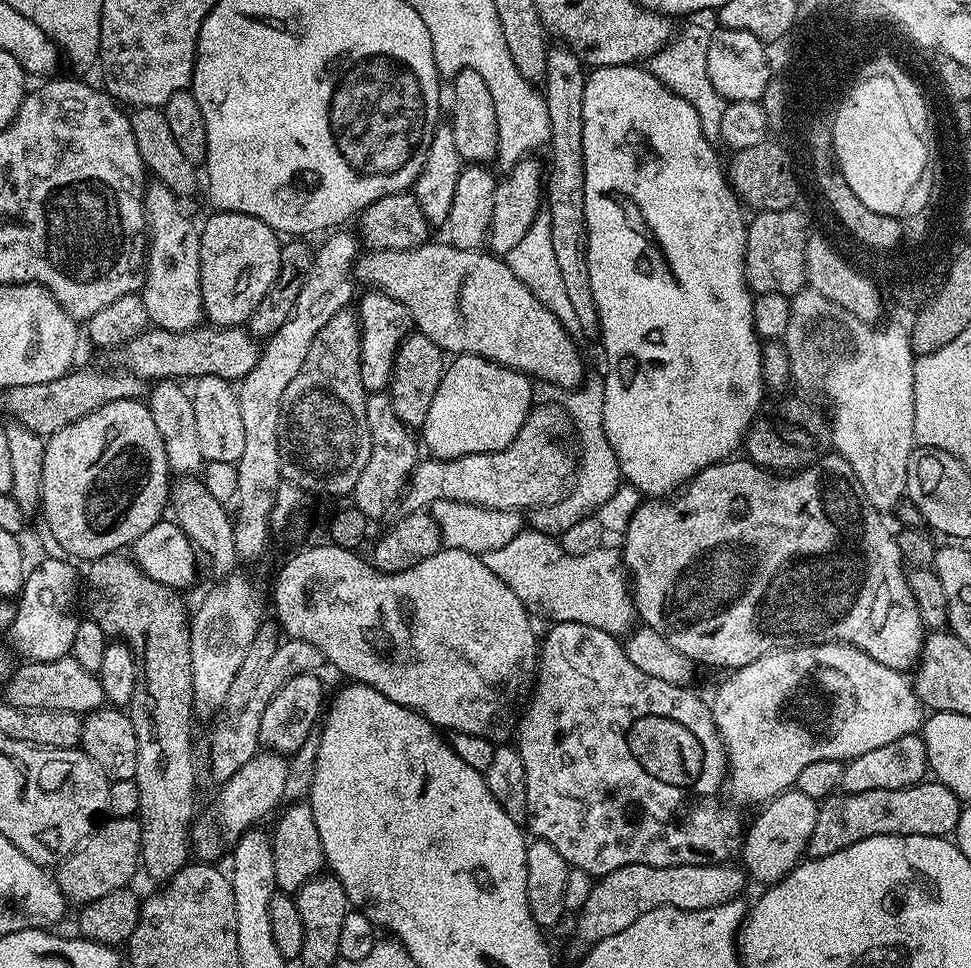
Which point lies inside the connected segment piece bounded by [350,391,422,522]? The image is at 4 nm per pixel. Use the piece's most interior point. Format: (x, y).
(394, 455)

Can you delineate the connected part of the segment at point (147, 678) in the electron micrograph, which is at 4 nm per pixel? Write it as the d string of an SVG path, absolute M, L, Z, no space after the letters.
M113 554L103 556L97 560L91 561L88 568L88 612L87 615L98 626L102 626L104 633L109 638L115 638L117 641L128 645L128 649L134 654L136 665L140 668L140 679L138 681L139 698L132 701L130 705L130 715L132 725L134 726L134 738L138 738L138 770L136 771L136 785L138 786L138 806L140 807L138 819L142 830L142 842L140 843L140 858L142 861L143 871L148 871L148 876L152 880L166 882L178 870L182 870L184 865L190 860L190 828L188 832L188 823L192 820L192 815L196 812L196 768L192 765L192 712L194 713L194 686L192 685L192 663L190 662L190 608L184 605L184 600L179 591L162 582L154 582L136 564L136 561L124 554Z

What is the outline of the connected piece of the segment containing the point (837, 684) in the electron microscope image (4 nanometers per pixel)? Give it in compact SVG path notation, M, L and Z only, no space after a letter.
M801 644L799 646L789 646L774 652L767 652L762 658L750 662L746 666L729 671L728 676L720 684L720 689L716 692L716 697L710 700L712 717L716 723L718 734L724 743L724 754L730 775L726 780L726 792L732 796L737 796L744 804L763 805L772 800L781 792L787 792L793 787L802 774L805 766L810 766L810 762L822 762L823 760L839 760L847 762L853 760L858 754L866 754L866 750L875 750L878 746L886 746L886 742L894 742L894 738L911 736L919 733L922 728L922 705L916 696L916 689L910 683L909 677L903 672L895 672L882 662L874 662L870 654L858 650L853 644Z

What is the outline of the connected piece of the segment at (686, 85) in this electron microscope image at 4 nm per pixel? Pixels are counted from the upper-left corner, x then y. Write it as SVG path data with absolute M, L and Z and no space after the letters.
M692 24L679 36L680 33L665 48L648 57L646 67L654 78L658 78L658 82L672 89L674 94L686 98L686 102L698 110L706 138L713 142L719 141L726 101L720 97L718 90L714 90L710 74L706 74L706 50L710 50L709 29L704 29L700 24Z

